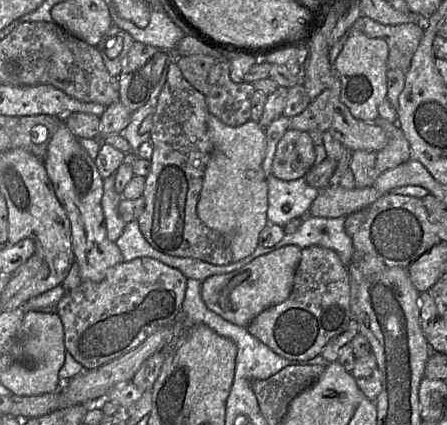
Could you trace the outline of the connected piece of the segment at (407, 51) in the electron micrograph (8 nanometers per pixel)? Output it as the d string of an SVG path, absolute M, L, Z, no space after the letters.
M361 16L349 32L361 32L370 38L381 38L388 44L388 69L408 72L411 60L424 33L422 24L406 23L383 25L367 16Z

